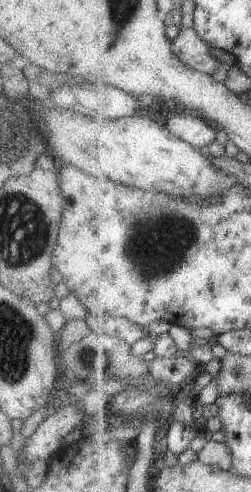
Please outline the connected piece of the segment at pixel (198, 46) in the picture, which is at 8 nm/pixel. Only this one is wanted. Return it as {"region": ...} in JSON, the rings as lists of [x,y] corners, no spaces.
{"region":[[[183,27],[172,42],[173,53],[191,69],[207,75],[213,75],[219,69],[222,61],[211,55],[211,46],[203,41],[195,28]]]}

